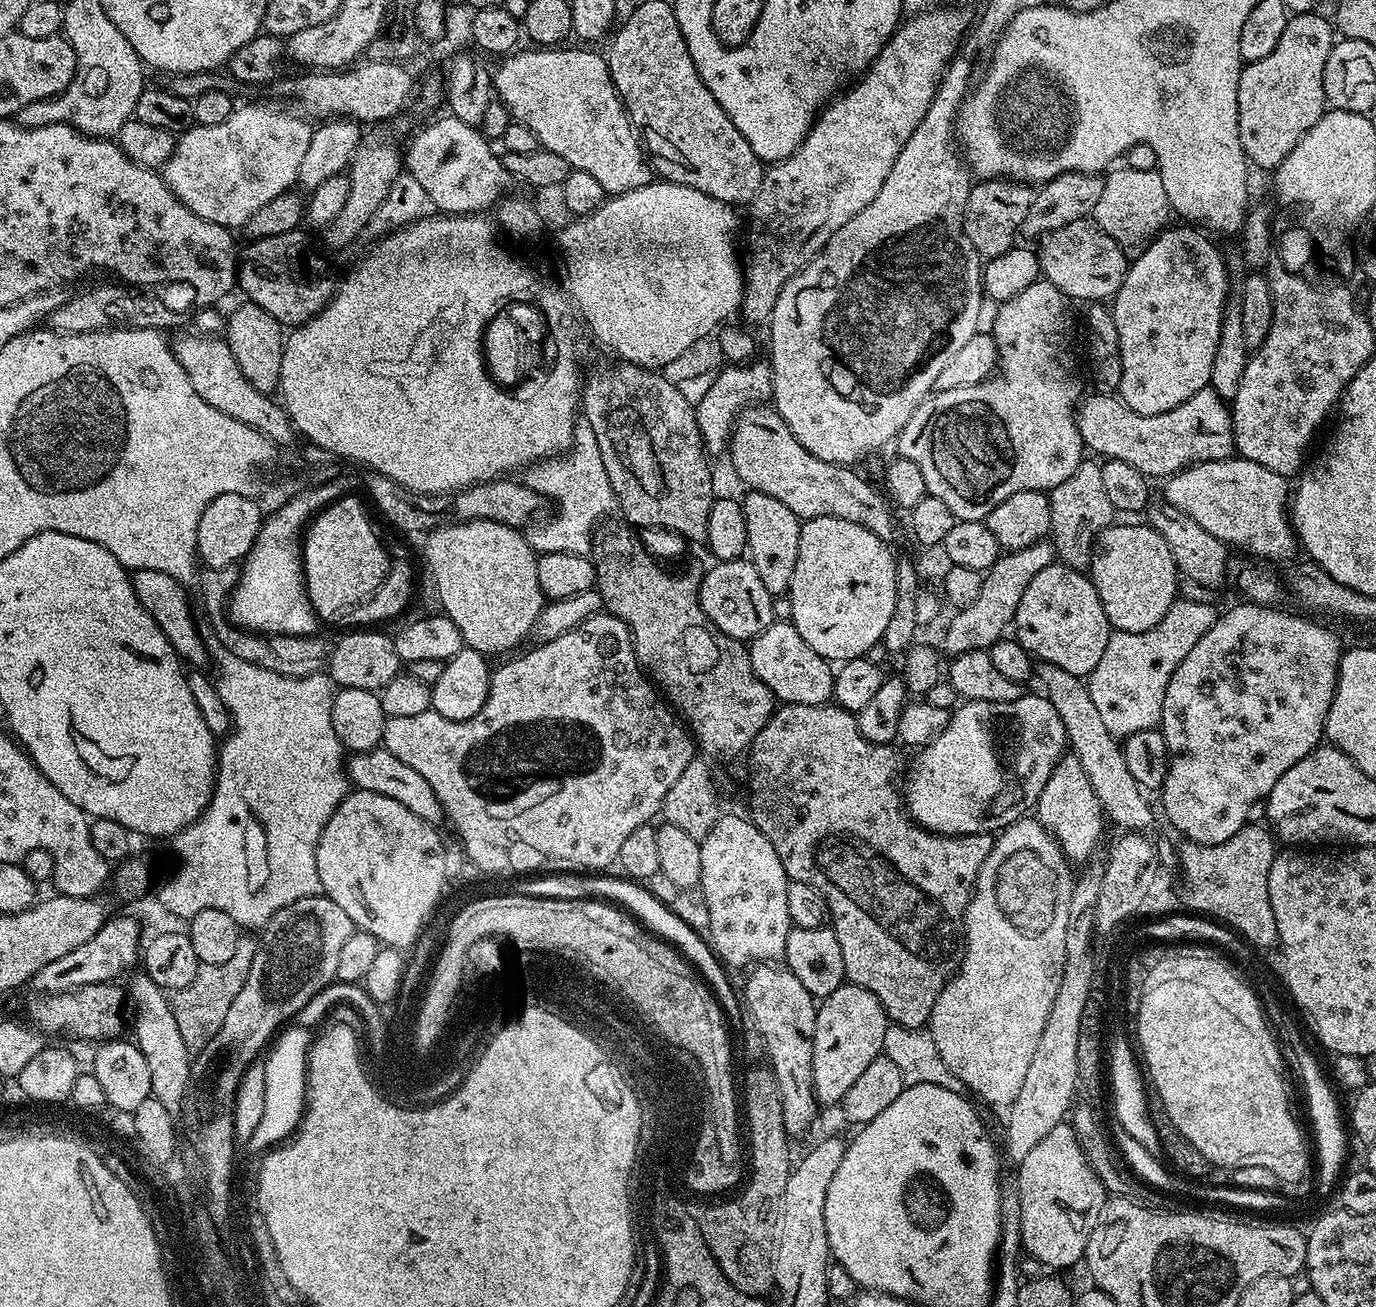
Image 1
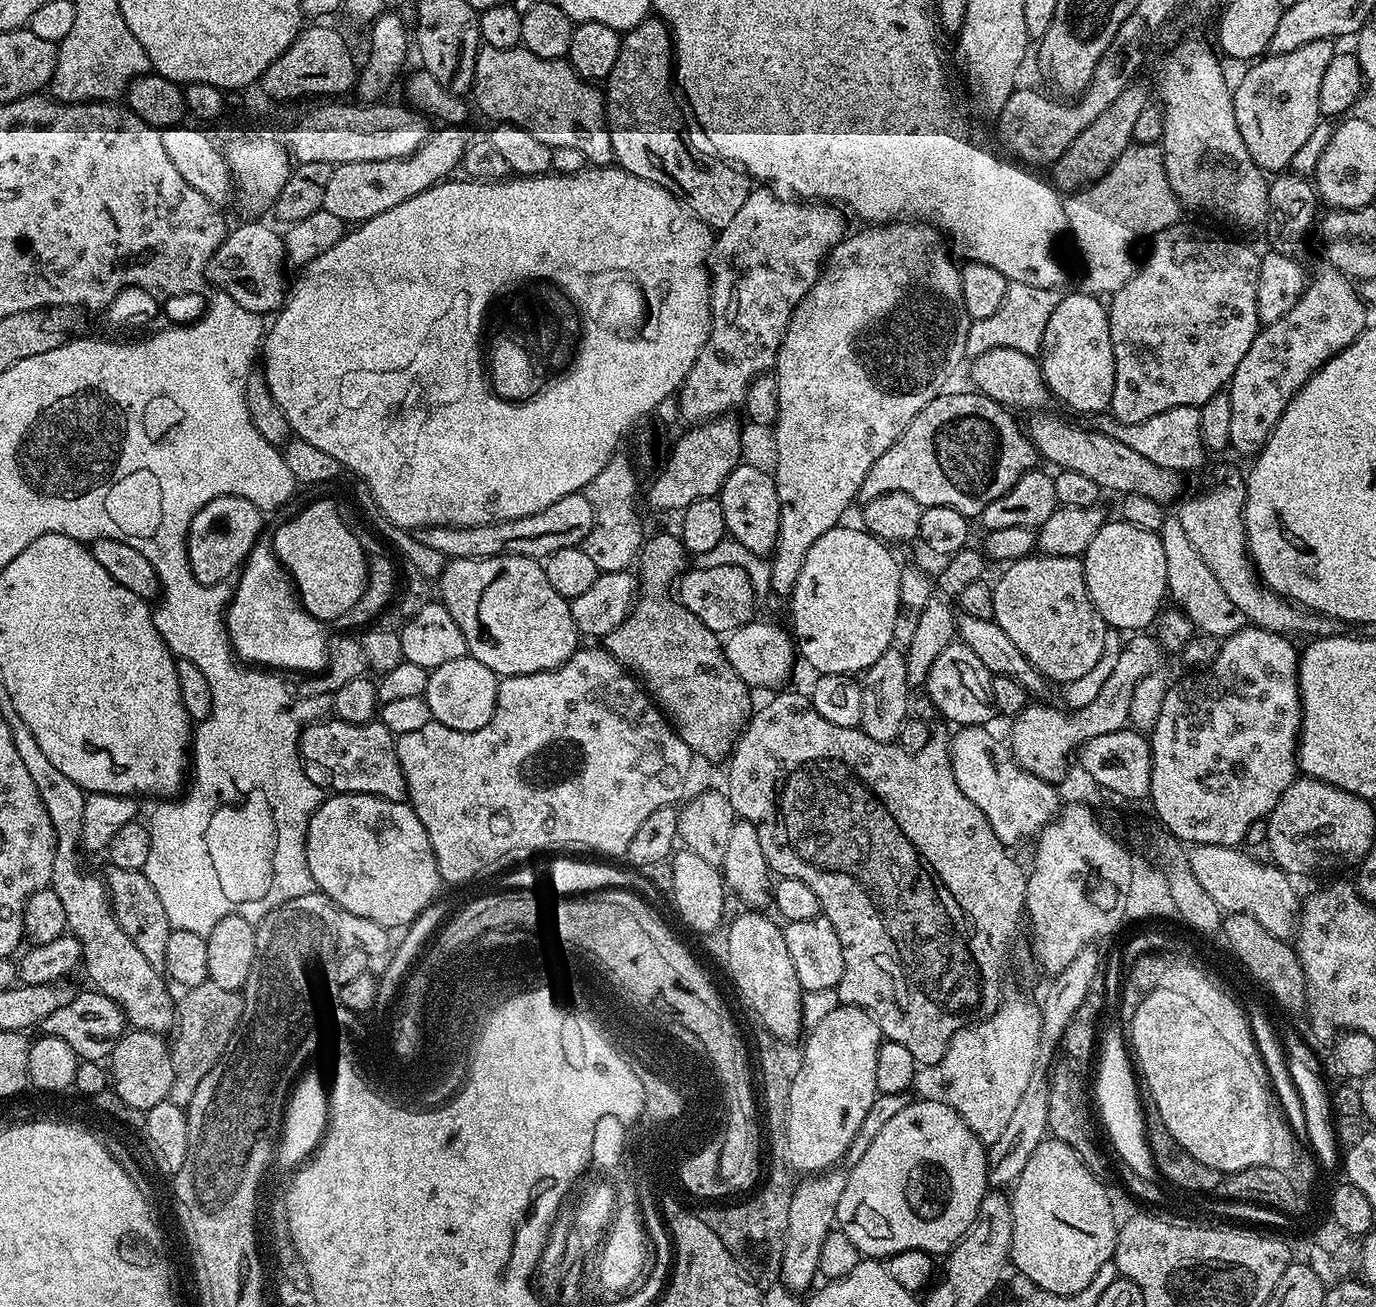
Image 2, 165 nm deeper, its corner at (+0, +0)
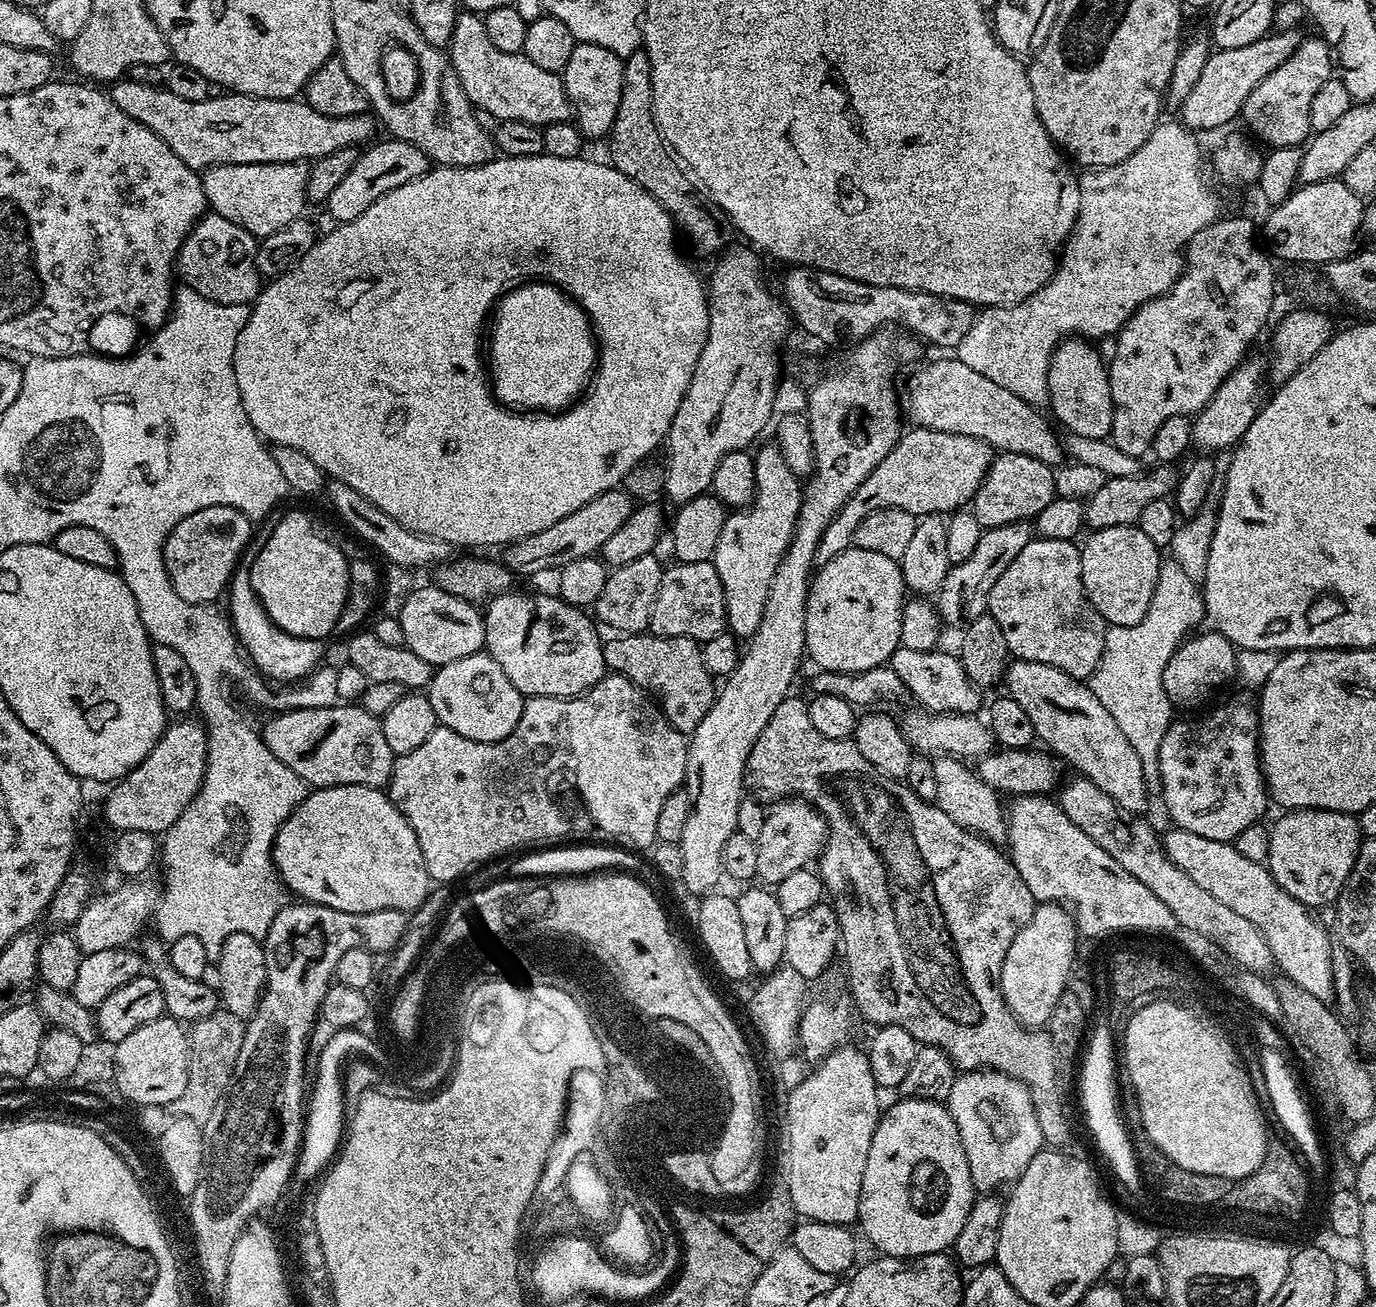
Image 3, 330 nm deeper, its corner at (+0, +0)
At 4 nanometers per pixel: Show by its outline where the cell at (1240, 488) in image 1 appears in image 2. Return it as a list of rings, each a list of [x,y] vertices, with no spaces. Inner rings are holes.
[[[1044,414],[1029,415],[1032,417],[1028,424],[1026,420],[1028,439],[1043,459],[1045,456],[1050,463],[1057,464],[1057,469],[1086,474],[1086,478],[1090,478],[1090,482],[1097,484],[1105,493],[1142,494],[1144,498],[1165,506],[1171,505],[1171,500],[1175,501],[1181,495],[1181,473],[1158,466],[1150,462],[1150,458],[1142,458],[1142,454],[1137,454],[1135,450],[1130,450],[1130,446],[1118,442],[1118,438],[1107,436],[1095,427],[1079,428],[1068,420],[1040,415]]]

